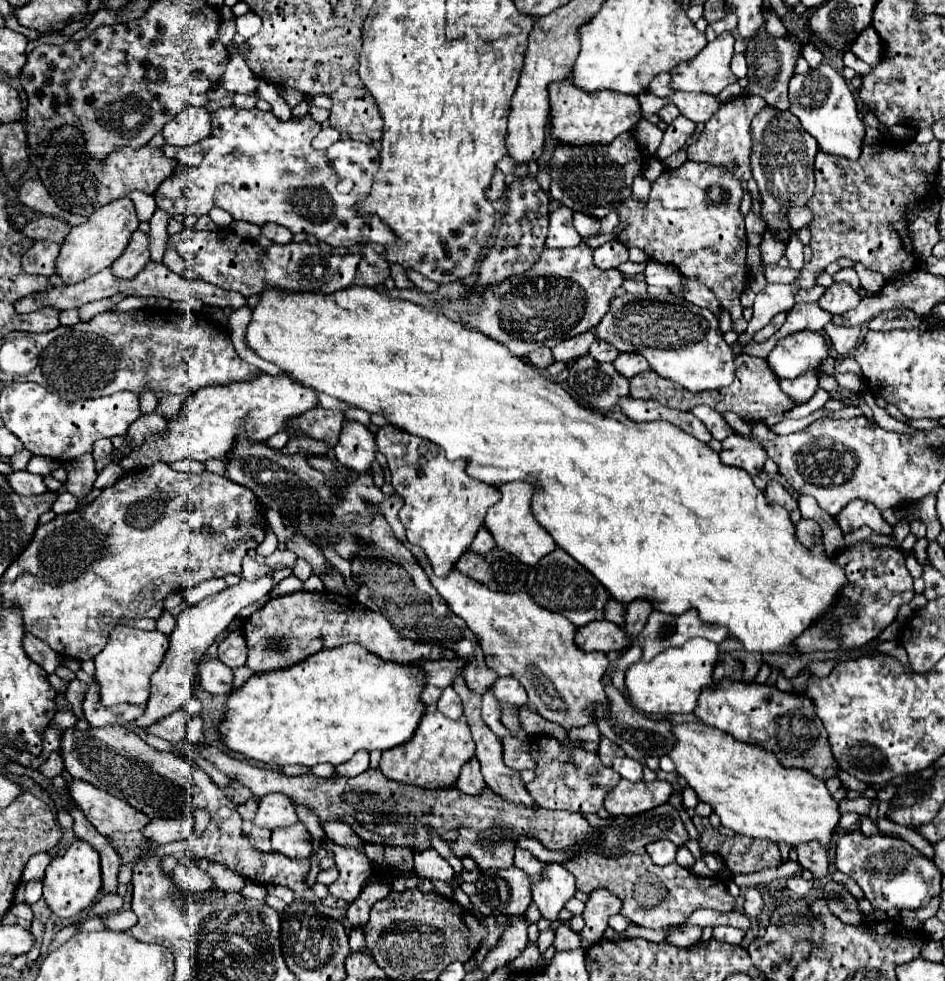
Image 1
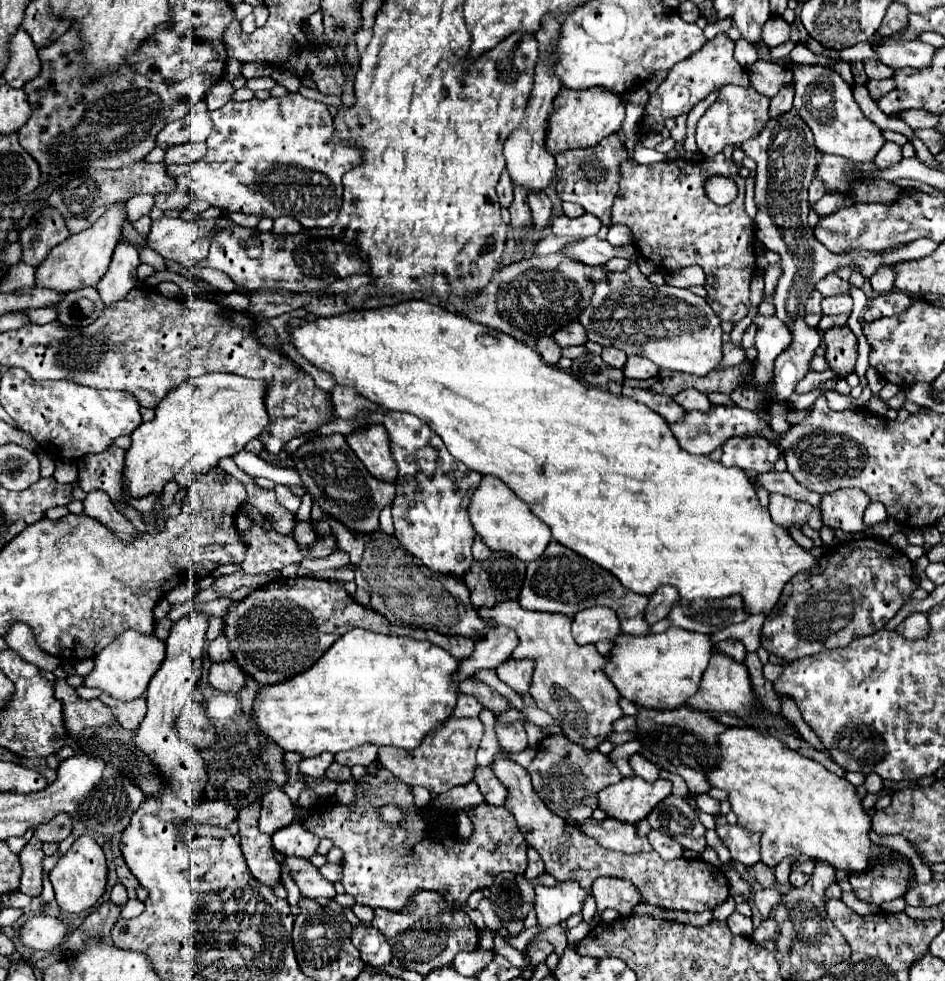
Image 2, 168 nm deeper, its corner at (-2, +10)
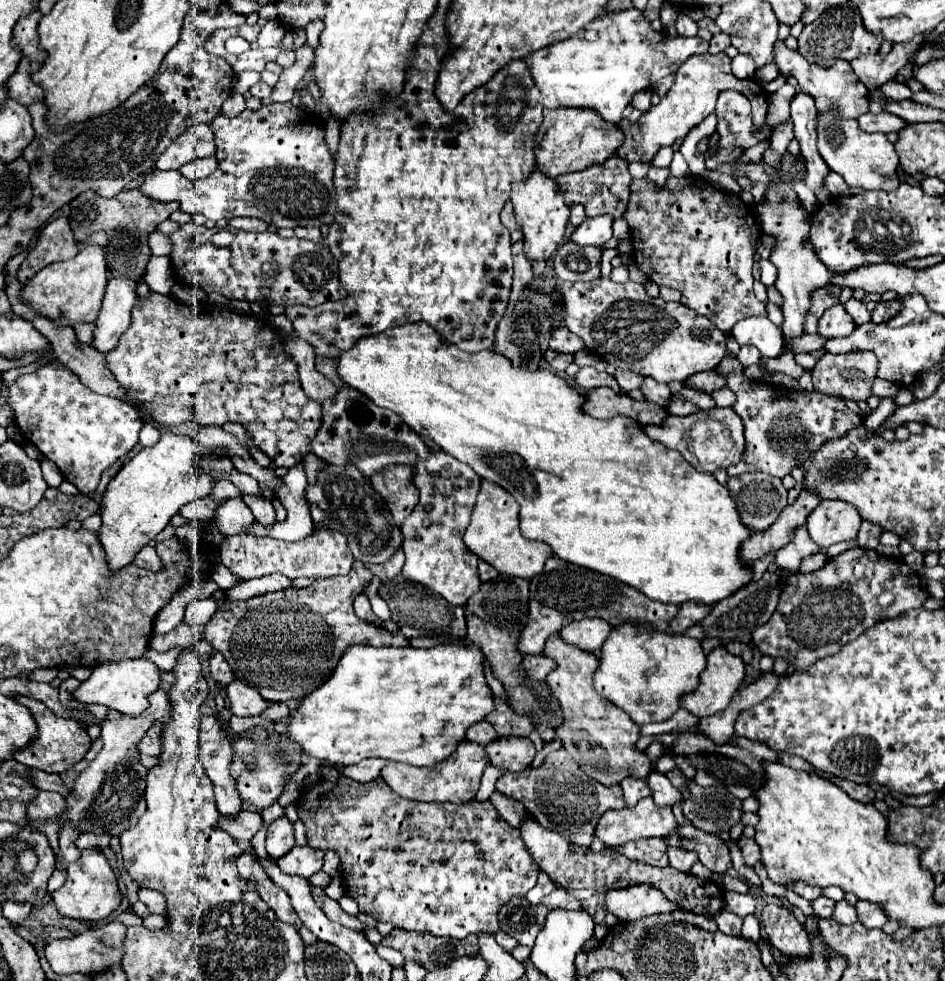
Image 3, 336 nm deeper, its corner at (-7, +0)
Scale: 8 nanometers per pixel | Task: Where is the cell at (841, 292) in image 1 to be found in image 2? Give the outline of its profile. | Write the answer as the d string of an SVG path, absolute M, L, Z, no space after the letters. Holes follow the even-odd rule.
M844 294L844 296L828 296L822 300L822 312L824 314L844 314L844 312L852 312L852 296Z

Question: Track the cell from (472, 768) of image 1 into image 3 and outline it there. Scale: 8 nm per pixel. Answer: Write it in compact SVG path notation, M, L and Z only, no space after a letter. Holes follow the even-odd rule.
M493 792L491 794L491 802L493 806L497 808L497 812L501 812L501 816L513 826L513 828L519 828L521 822L527 818L527 812L525 812L525 806L513 798L507 798L505 794L501 792Z

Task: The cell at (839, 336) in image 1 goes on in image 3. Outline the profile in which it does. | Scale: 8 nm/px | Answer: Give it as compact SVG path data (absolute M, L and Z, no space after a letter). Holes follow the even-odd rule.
M849 352L849 354L823 354L813 368L815 390L827 396L839 396L845 400L867 400L871 396L873 382L877 378L877 356L873 352Z

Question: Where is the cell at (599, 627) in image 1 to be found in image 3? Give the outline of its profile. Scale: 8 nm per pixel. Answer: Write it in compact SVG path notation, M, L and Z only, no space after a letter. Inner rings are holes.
M585 618L581 622L571 622L569 626L559 630L559 636L563 642L579 646L581 650L593 652L599 650L609 636L611 626L601 618Z

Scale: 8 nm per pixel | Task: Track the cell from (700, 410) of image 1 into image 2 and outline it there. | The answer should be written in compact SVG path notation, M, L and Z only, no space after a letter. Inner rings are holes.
M684 390L678 396L674 396L674 400L684 408L684 410L698 410L698 412L708 412L708 408L712 408L710 400L706 394L698 392L698 390Z

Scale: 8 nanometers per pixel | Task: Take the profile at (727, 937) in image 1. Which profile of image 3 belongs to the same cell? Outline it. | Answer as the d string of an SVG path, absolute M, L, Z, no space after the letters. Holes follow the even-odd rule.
M721 910L721 914L717 914L715 922L719 924L719 930L723 934L731 934L731 936L741 936L741 924L743 918L739 918L737 914L731 914L727 910Z

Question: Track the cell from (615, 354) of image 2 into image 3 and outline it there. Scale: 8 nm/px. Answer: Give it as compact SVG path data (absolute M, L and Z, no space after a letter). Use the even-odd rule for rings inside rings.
M617 370L615 372L615 380L621 386L621 390L625 390L625 392L641 388L641 382L643 382L643 378L639 374L633 374L629 370Z

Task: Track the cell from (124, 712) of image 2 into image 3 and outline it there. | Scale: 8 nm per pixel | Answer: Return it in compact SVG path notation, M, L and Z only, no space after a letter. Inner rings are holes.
M161 724L151 726L139 742L139 752L145 756L157 756L161 752Z

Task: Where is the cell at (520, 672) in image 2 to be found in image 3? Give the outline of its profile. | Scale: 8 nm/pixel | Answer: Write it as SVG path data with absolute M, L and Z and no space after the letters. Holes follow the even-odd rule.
M529 654L523 658L523 668L527 670L527 674L535 680L545 680L549 672L553 672L557 666L551 658L547 658L545 654Z

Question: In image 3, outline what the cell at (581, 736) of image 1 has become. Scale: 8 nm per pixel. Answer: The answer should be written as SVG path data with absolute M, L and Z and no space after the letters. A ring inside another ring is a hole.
M461 742L455 756L449 760L437 764L435 768L415 768L409 764L397 764L387 762L381 770L381 778L403 798L409 800L423 800L423 802L453 802L453 804L465 804L475 798L479 790L479 780L489 760L485 758L485 748L477 746L473 742Z

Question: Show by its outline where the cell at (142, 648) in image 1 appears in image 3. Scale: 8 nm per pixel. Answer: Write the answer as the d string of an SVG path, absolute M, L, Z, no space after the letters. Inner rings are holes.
M145 658L105 662L101 666L93 668L93 674L85 682L81 682L81 686L73 692L73 698L83 704L103 704L111 710L117 710L119 714L137 716L147 710L147 706L149 706L147 696L159 688L159 684L161 684L159 674L161 674L161 670Z

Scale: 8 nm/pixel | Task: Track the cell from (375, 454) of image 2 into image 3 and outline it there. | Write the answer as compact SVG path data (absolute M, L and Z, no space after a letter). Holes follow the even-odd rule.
M391 466L371 478L373 488L385 498L397 526L401 528L403 520L417 506L417 488L413 486L413 468L409 466Z

